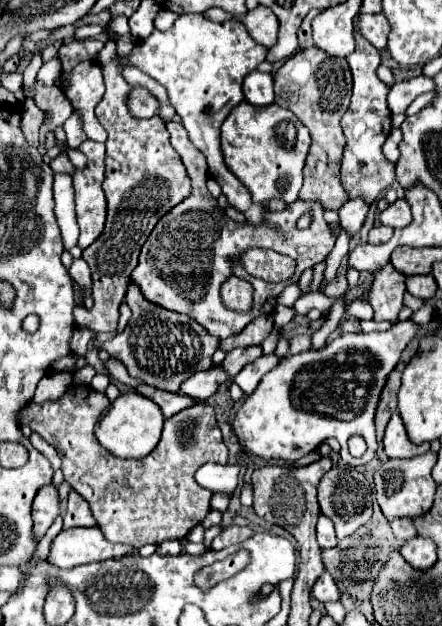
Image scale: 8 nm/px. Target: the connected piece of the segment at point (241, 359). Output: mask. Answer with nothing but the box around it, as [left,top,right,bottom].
[220,346,262,380]

